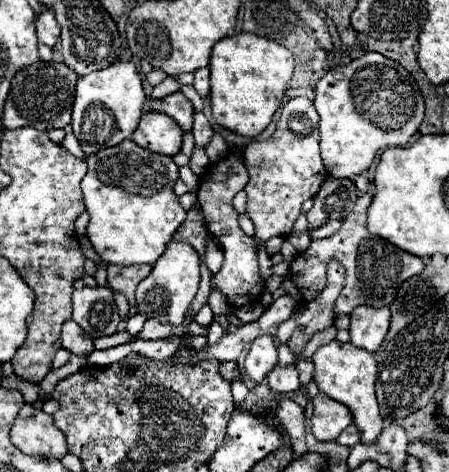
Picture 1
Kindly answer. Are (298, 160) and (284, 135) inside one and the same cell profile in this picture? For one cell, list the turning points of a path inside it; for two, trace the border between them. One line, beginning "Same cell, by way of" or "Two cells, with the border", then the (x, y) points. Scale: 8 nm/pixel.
Same cell, by way of (288, 149)

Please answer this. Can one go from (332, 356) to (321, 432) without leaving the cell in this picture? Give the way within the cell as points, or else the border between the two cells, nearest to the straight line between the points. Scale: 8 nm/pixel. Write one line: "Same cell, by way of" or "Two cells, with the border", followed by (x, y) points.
Two cells, with the border (320, 392), (346, 405), (350, 409), (350, 413), (352, 413), (353, 423)

